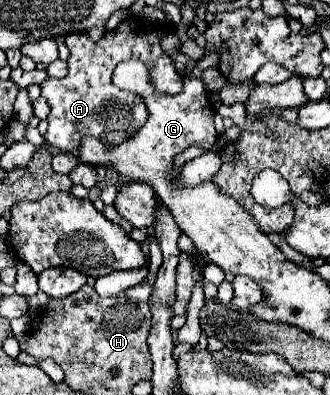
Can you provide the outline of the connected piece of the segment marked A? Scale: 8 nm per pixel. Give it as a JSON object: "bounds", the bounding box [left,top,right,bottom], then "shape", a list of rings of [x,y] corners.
{"bounds":[40,23,184,151],"shape":[[[128,23],[122,25],[118,31],[120,33],[114,35],[114,39],[102,39],[98,43],[90,41],[86,35],[74,35],[74,33],[66,35],[66,45],[70,49],[68,75],[64,79],[46,79],[40,85],[42,97],[50,105],[50,113],[48,113],[50,127],[44,135],[48,145],[60,151],[74,151],[78,149],[80,141],[86,135],[96,137],[106,145],[120,145],[138,133],[138,129],[148,119],[146,105],[142,105],[140,97],[116,89],[110,79],[114,67],[124,59],[142,59],[150,69],[152,83],[160,91],[172,95],[182,91],[184,79],[176,71],[172,59],[160,47],[160,37],[164,37],[168,31],[150,31],[146,33],[144,39],[140,37],[140,33],[134,33],[134,27]]]}

